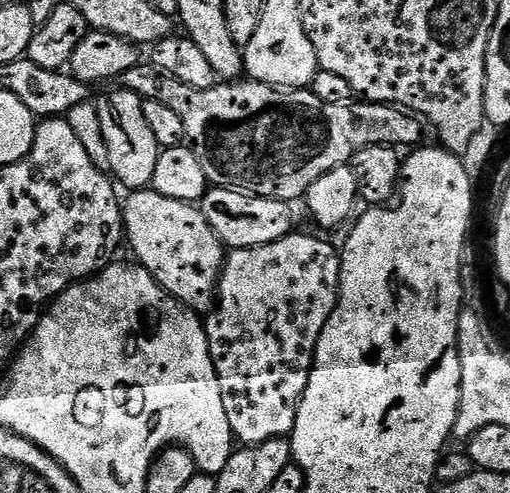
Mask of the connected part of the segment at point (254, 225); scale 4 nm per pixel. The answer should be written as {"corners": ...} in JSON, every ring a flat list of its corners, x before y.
{"corners":[[211,187,200,201,200,207,208,226,218,235,219,240,227,249,255,248,282,240,291,235,294,216,290,213,291,205,284,200,275,200,273,196,248,196,241,192,234,192,231,188]]}

